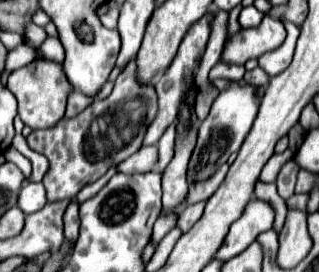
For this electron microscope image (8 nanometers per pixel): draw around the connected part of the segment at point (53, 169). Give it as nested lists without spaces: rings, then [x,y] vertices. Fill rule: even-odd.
[[[136,61],[126,65],[106,99],[94,101],[72,119],[62,119],[50,129],[36,129],[26,137],[28,147],[42,153],[50,161],[50,169],[42,179],[48,201],[74,199],[84,185],[100,179],[110,165],[124,161],[142,147],[146,129],[158,111],[158,97],[154,93],[154,85],[138,85],[134,65]],[[118,133],[126,133],[128,139],[116,141]]]

